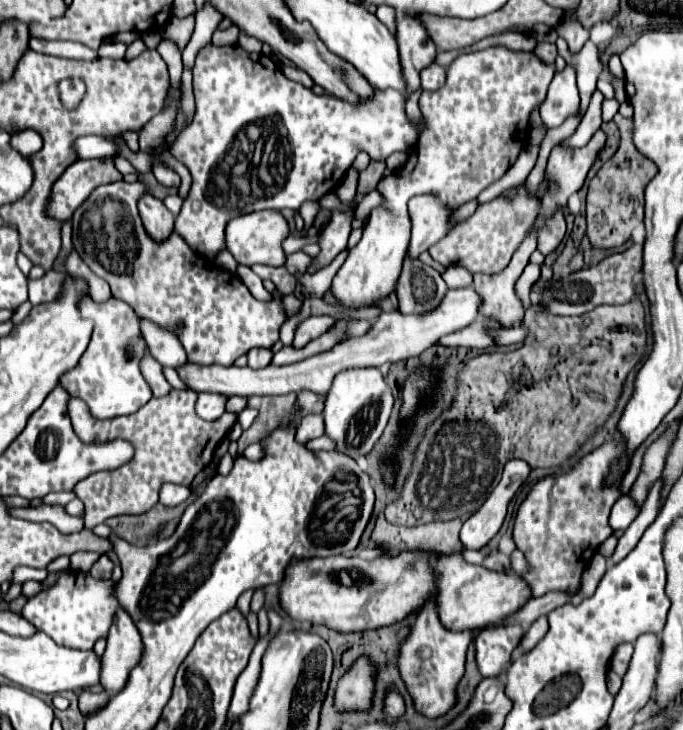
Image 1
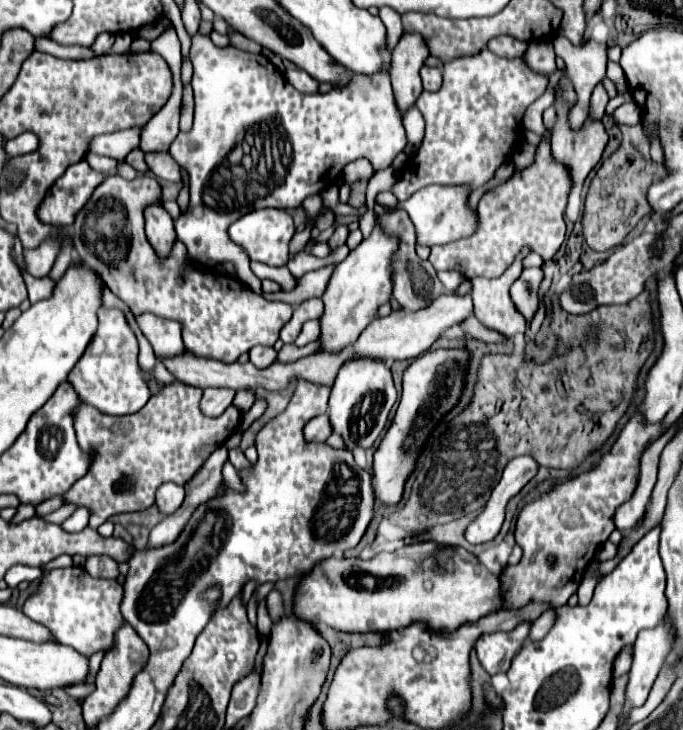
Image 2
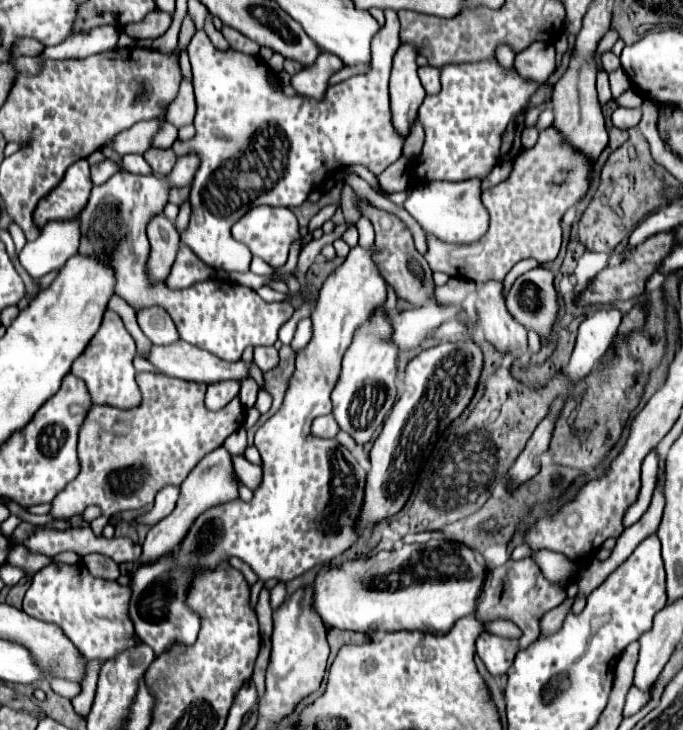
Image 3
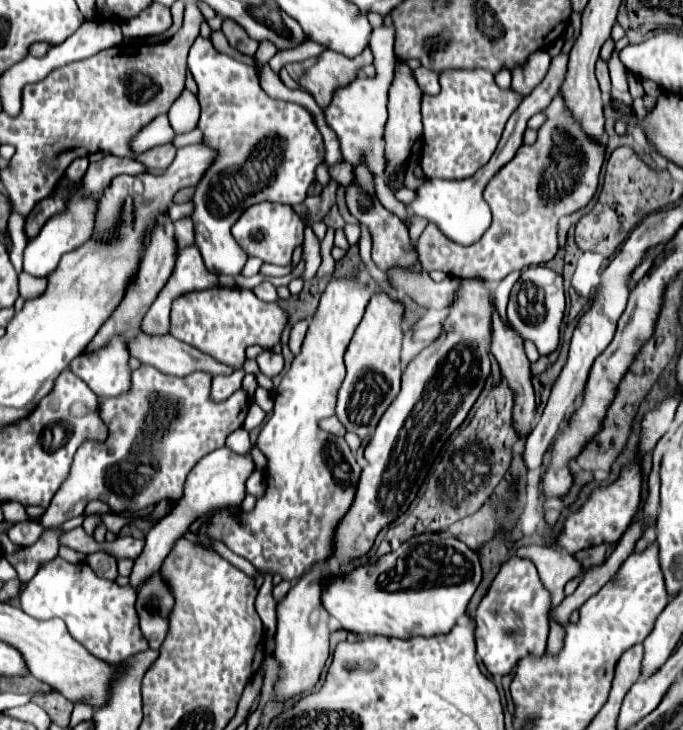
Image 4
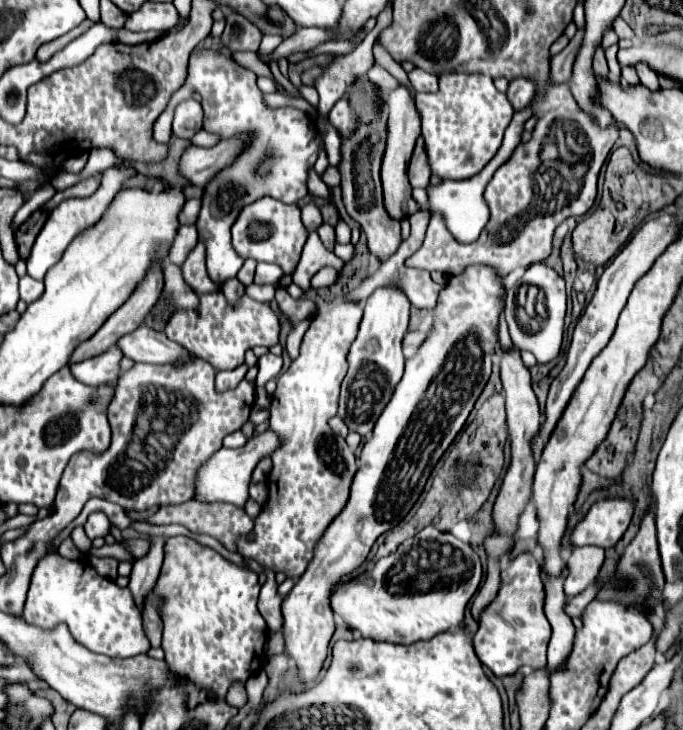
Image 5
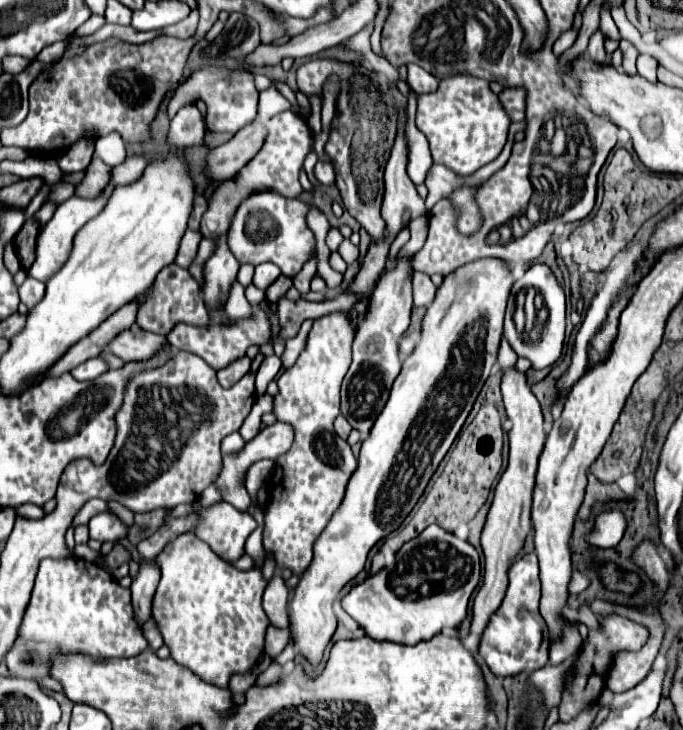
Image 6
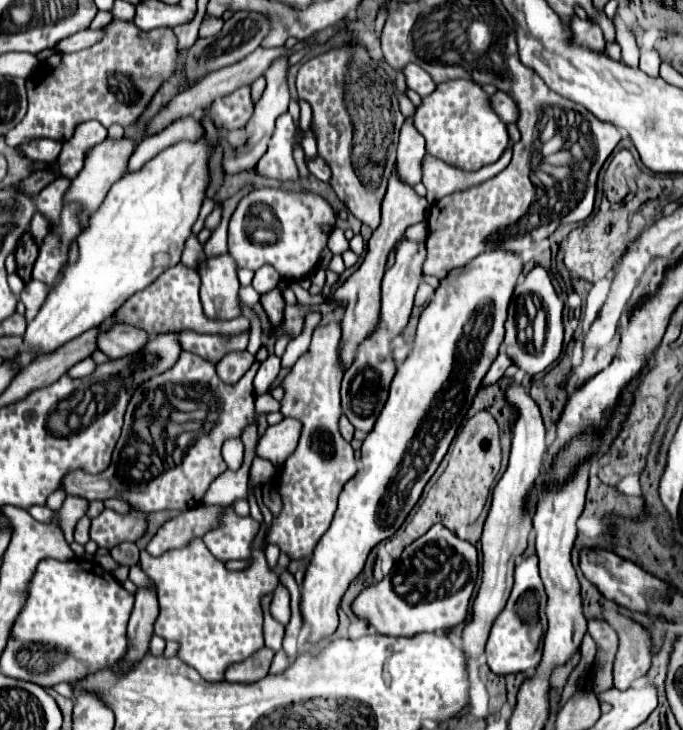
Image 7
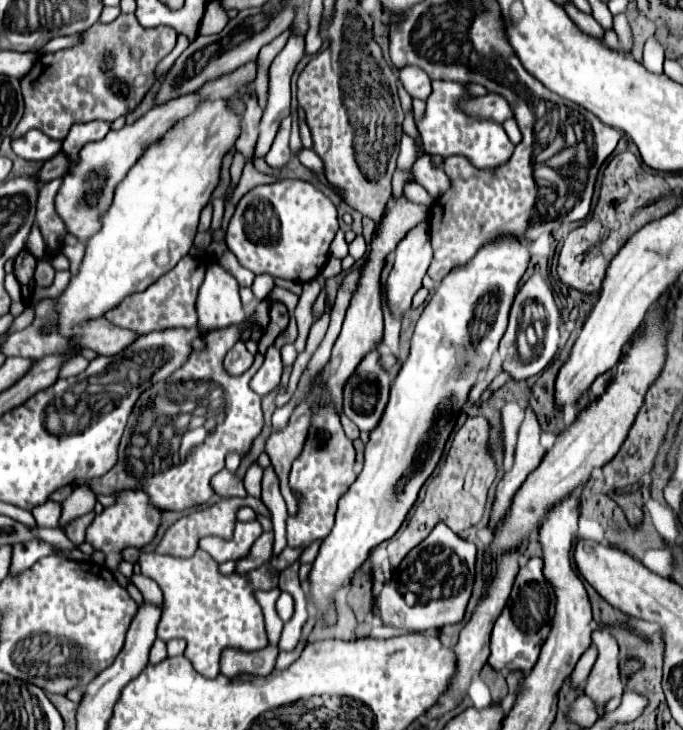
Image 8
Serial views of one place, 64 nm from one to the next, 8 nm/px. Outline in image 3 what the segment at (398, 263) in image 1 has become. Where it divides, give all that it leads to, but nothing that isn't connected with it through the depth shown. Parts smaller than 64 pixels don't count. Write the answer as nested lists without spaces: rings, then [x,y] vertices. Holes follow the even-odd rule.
[[[496,58],[480,60],[480,62],[466,62],[466,64],[448,64],[442,68],[442,90],[434,96],[426,96],[418,116],[426,130],[426,142],[416,158],[418,168],[412,168],[414,182],[432,182],[432,180],[448,180],[448,182],[462,182],[470,178],[484,180],[492,168],[500,160],[500,146],[502,134],[506,132],[510,120],[520,114],[530,98],[540,90],[542,82],[522,78],[516,68],[504,68]],[[376,244],[368,248],[364,246],[352,248],[348,258],[324,280],[320,296],[318,296],[318,306],[312,312],[314,336],[310,344],[304,350],[300,350],[300,354],[296,356],[296,372],[286,390],[284,404],[272,418],[268,418],[258,428],[256,438],[254,438],[254,446],[258,448],[262,456],[262,482],[254,490],[252,500],[244,502],[236,498],[226,504],[208,508],[194,520],[186,538],[178,544],[176,550],[156,558],[154,562],[136,564],[130,578],[132,596],[128,604],[128,614],[134,624],[136,634],[140,636],[142,642],[146,642],[154,650],[156,658],[168,652],[172,644],[192,646],[196,642],[196,636],[200,632],[200,614],[188,606],[186,598],[188,598],[194,578],[200,576],[202,572],[216,570],[220,564],[230,564],[230,558],[240,558],[258,574],[262,582],[270,578],[288,582],[318,564],[334,560],[360,538],[360,532],[356,530],[356,522],[364,506],[366,470],[336,440],[324,440],[324,438],[312,436],[310,424],[316,416],[330,414],[332,410],[330,392],[336,386],[336,380],[340,376],[340,360],[344,352],[348,350],[348,346],[352,344],[356,328],[368,322],[372,314],[376,312],[376,308],[380,308],[386,302],[388,284],[374,260],[376,252],[378,252]]]

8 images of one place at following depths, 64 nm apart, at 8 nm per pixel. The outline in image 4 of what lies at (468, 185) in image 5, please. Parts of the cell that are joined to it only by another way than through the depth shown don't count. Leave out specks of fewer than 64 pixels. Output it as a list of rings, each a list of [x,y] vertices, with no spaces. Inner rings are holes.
[[[562,52],[562,54],[558,54],[558,56],[552,58],[548,76],[522,100],[520,108],[516,108],[516,112],[510,116],[510,120],[508,120],[508,124],[504,128],[504,134],[500,138],[500,144],[498,144],[492,160],[484,168],[480,168],[480,172],[476,172],[476,176],[464,178],[464,180],[426,180],[422,186],[418,186],[416,198],[408,206],[410,214],[428,220],[428,224],[438,226],[438,230],[446,238],[450,238],[452,242],[456,242],[456,244],[470,246],[470,244],[478,242],[482,238],[482,234],[490,228],[490,208],[484,202],[482,192],[484,192],[486,184],[490,182],[490,178],[504,164],[508,164],[514,158],[516,150],[522,146],[522,134],[526,130],[526,122],[530,120],[530,116],[534,116],[536,112],[542,112],[554,100],[554,96],[556,96],[556,92],[558,92],[558,88],[560,88],[560,84],[564,80],[566,64],[568,64],[568,54],[566,52]]]

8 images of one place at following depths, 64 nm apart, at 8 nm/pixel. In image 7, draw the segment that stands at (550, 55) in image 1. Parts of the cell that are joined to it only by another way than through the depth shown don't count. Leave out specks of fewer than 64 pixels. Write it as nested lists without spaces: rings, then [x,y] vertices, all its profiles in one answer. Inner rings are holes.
[[[496,92],[492,96],[492,108],[496,108],[496,112],[500,112],[500,118],[506,122],[506,124],[516,124],[518,122],[518,106],[514,102],[514,98],[506,92]]]

